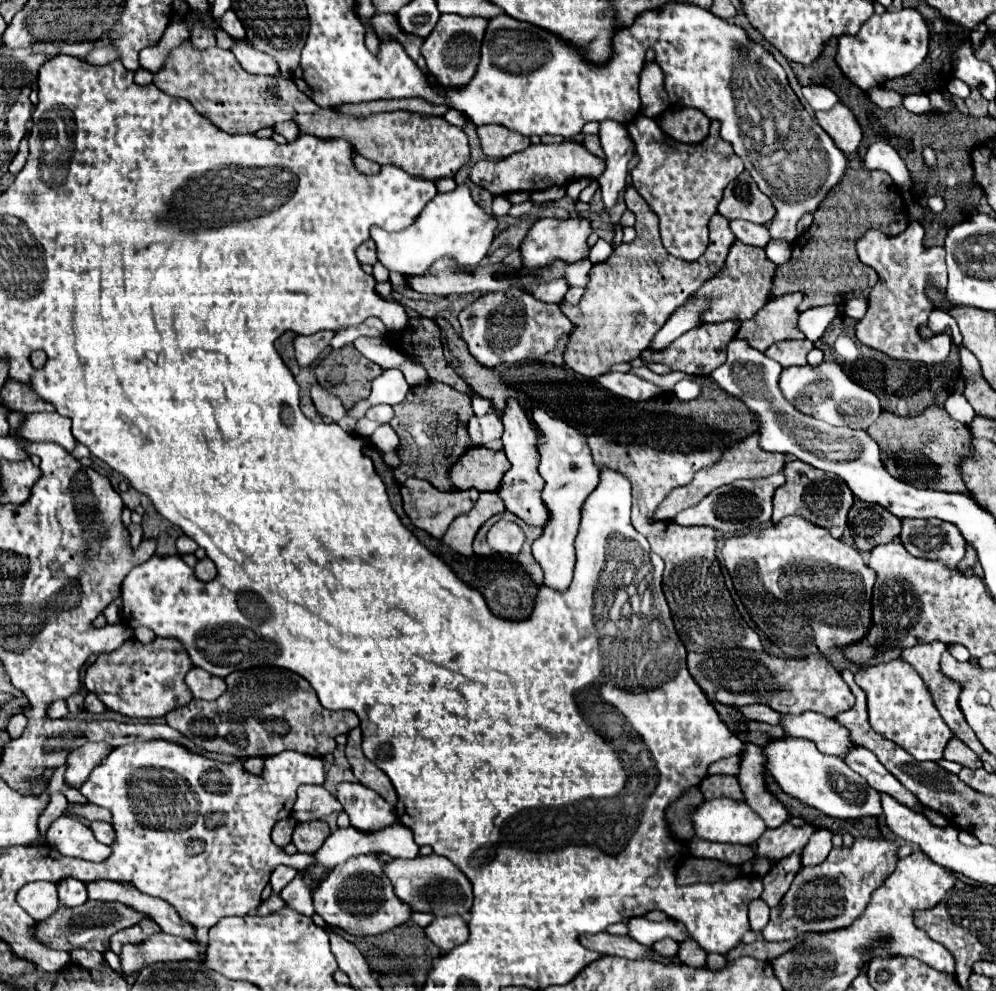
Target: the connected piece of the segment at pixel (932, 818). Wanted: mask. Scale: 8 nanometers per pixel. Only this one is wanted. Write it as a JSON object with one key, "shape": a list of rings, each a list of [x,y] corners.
{"shape":[[[923,806],[921,810],[923,810],[923,816],[925,816],[931,824],[935,824],[935,826],[947,826],[947,824],[949,824],[949,820],[943,818],[943,814],[939,814],[939,812],[935,812],[935,810],[927,808],[927,806]]]}

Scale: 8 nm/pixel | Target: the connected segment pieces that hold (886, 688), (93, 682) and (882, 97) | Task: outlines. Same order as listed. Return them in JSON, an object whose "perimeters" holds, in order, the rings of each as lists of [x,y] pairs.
{"perimeters":[[[[895,658],[891,662],[879,662],[875,666],[857,670],[855,682],[867,694],[867,710],[869,710],[869,724],[871,728],[893,740],[901,748],[905,748],[915,760],[941,760],[947,742],[953,738],[953,732],[939,716],[937,708],[933,706],[931,694],[923,684],[921,676],[915,674],[905,660]]],[[[131,638],[123,648],[97,656],[85,672],[85,688],[97,694],[109,710],[133,718],[159,718],[193,698],[183,680],[189,668],[191,660],[177,640],[155,638],[151,644],[141,644]]],[[[873,88],[871,92],[867,92],[871,96],[871,100],[879,106],[879,108],[897,108],[903,104],[903,94],[899,92],[893,92],[893,90],[887,90],[887,88]]]]}

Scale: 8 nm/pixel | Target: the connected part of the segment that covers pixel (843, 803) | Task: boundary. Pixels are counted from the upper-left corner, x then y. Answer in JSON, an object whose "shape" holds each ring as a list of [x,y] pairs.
{"shape":[[[791,736],[773,740],[763,748],[763,752],[767,756],[769,774],[775,778],[775,782],[785,794],[803,804],[839,820],[859,820],[865,816],[879,816],[883,812],[879,792],[873,790],[857,772],[853,772],[841,756],[821,754],[813,742]]]}

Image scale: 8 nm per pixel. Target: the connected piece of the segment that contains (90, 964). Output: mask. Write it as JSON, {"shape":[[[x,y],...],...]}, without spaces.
{"shape":[[[76,948],[70,952],[71,960],[85,968],[97,969],[103,966],[103,955],[96,950]]]}

